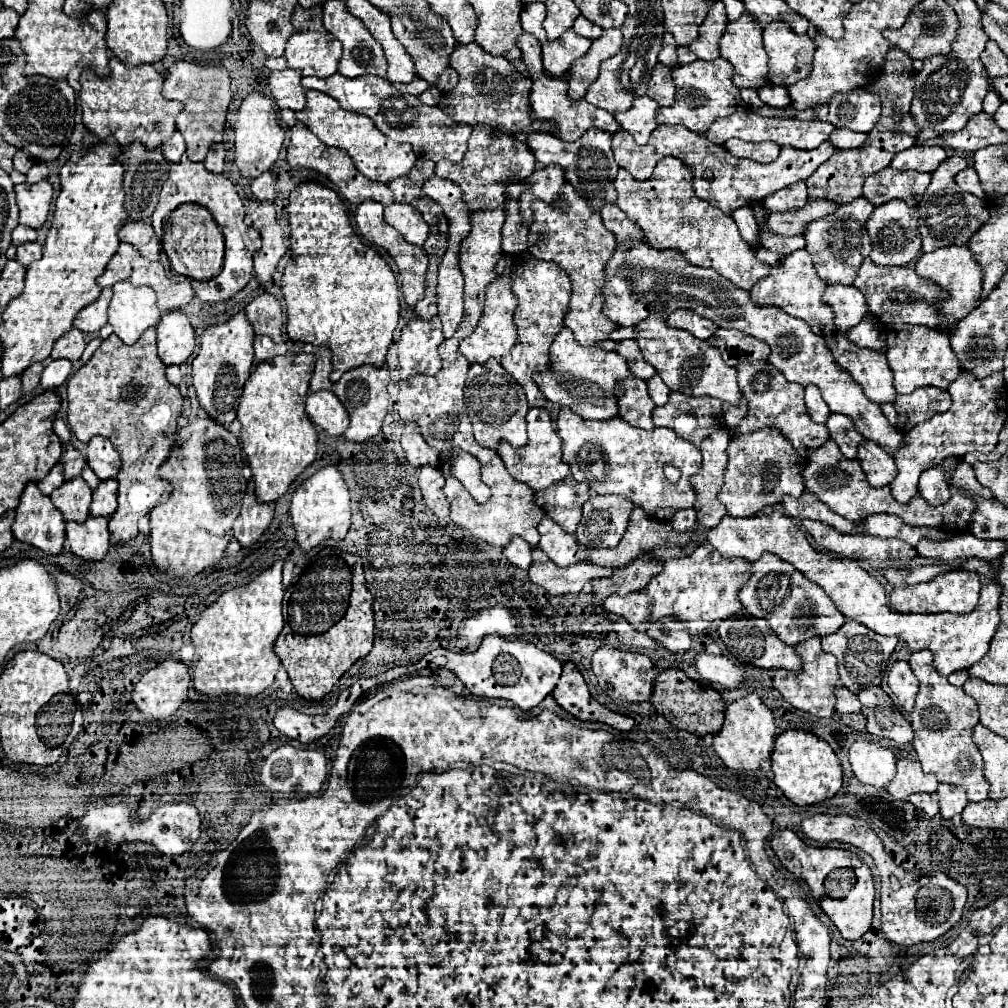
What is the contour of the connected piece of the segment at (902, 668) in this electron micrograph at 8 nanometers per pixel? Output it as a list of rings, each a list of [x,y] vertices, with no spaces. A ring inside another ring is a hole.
[[[897,661],[893,665],[893,669],[889,671],[889,687],[897,695],[899,705],[907,713],[911,713],[919,685],[917,685],[917,677],[913,675],[913,671],[911,671],[907,661]]]

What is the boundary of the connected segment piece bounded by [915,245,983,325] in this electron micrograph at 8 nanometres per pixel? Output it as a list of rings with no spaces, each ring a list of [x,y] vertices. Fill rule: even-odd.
[[[951,245],[951,247],[937,249],[933,253],[923,253],[915,263],[915,271],[921,277],[935,281],[945,291],[949,291],[949,299],[945,299],[943,305],[939,305],[941,315],[945,315],[943,325],[951,325],[953,321],[963,319],[969,311],[973,311],[977,307],[977,303],[981,299],[981,291],[983,291],[983,271],[979,269],[979,263],[975,263],[969,247]]]

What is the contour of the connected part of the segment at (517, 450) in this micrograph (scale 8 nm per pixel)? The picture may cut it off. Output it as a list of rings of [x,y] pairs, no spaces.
[[[529,409],[527,413],[527,433],[529,441],[523,447],[511,447],[511,443],[499,443],[497,453],[501,455],[507,471],[521,483],[527,483],[533,491],[547,489],[549,485],[565,479],[569,475],[567,463],[563,463],[563,447],[561,439],[557,435],[557,429],[553,427],[553,421],[547,413],[547,409]]]

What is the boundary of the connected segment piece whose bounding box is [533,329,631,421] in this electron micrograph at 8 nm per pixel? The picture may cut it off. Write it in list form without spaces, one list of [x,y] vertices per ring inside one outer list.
[[[563,329],[551,345],[551,369],[543,375],[535,373],[533,377],[537,387],[549,401],[571,407],[571,411],[575,411],[583,419],[607,421],[619,417],[615,387],[629,375],[631,371],[627,369],[627,361],[619,353],[605,351],[601,347],[581,347],[575,341],[571,329]]]

